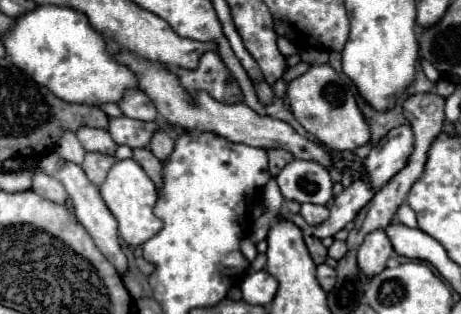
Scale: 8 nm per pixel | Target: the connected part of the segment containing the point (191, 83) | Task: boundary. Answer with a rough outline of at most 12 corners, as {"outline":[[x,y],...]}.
{"outline":[[217,51],[195,69],[173,69],[187,89],[207,89],[217,101],[243,93]]}

